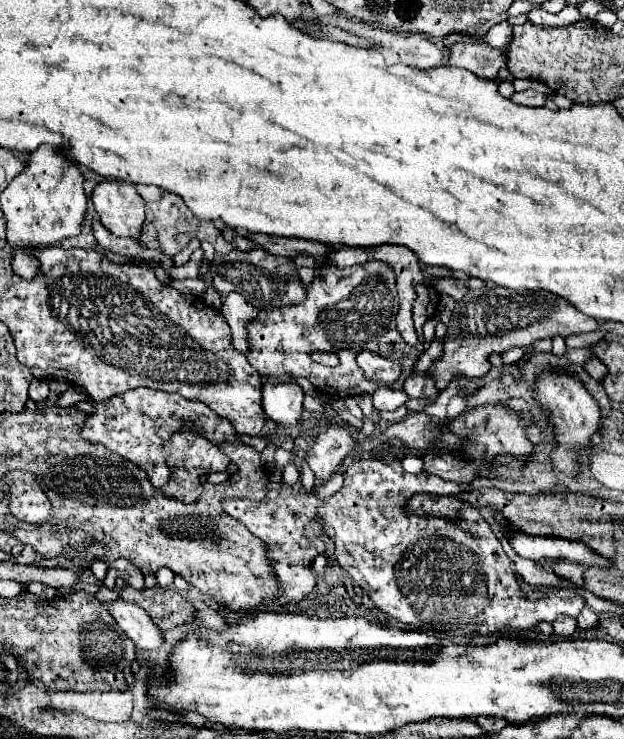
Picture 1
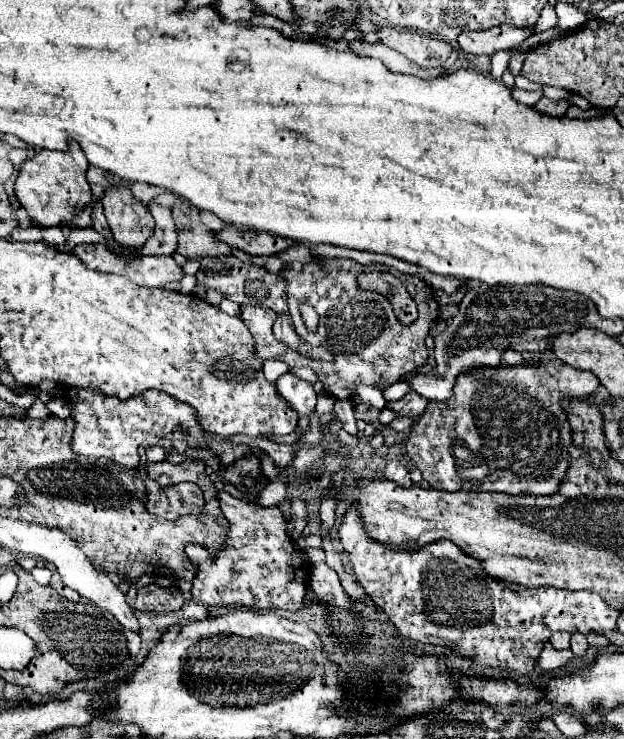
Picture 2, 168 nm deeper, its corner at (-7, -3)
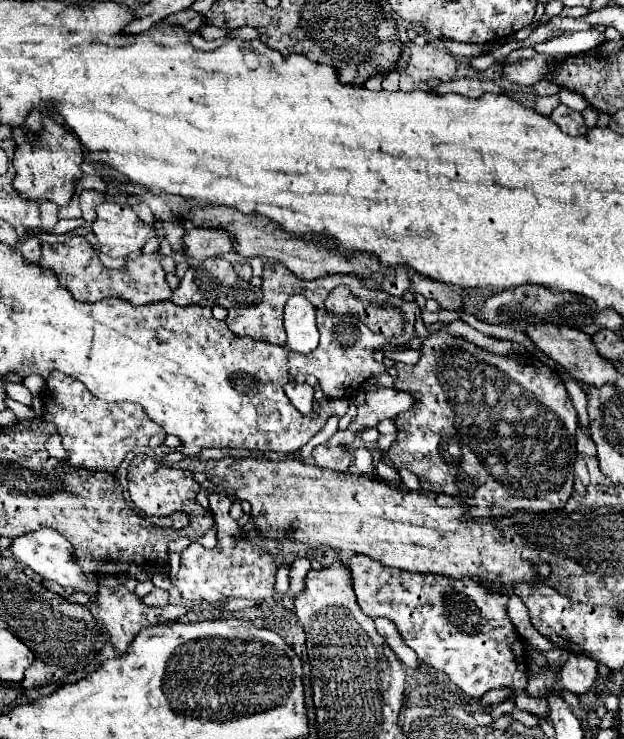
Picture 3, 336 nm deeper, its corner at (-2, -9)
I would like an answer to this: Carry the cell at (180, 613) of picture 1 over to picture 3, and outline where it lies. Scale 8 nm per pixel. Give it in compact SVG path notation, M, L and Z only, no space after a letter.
M154 588L150 594L146 594L142 598L142 602L146 606L166 606L168 604L168 592L166 590L160 590L160 588Z

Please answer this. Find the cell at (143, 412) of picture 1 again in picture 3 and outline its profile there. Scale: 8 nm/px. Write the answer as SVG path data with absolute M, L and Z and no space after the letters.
M52 374L46 380L46 392L42 396L46 406L46 420L54 422L62 436L62 446L68 454L68 462L76 468L104 470L116 474L118 466L128 452L136 446L160 446L166 432L160 424L148 418L142 406L136 404L110 404L96 398L82 382L66 376Z

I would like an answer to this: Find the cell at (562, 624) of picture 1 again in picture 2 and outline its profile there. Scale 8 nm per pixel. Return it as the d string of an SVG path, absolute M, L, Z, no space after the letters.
M573 632L573 634L571 634L571 652L573 652L577 658L583 658L583 656L587 654L587 648L589 648L587 638L585 638L583 634L579 634L579 632Z

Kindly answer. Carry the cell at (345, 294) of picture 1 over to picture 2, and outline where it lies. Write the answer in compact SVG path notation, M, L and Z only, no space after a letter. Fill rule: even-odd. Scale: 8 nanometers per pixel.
M313 258L307 264L301 262L291 262L283 264L281 274L287 280L287 302L289 302L289 316L293 320L295 332L301 336L303 342L311 346L323 346L333 354L333 362L327 364L323 360L313 360L313 358L299 358L299 354L282 343L273 336L273 314L271 310L265 308L251 308L251 306L241 306L241 320L249 328L249 332L255 338L255 348L257 348L257 358L261 362L269 358L277 358L287 362L291 368L295 366L309 366L315 370L319 376L323 388L333 394L335 398L351 398L351 392L359 384L369 384L369 386L379 386L385 390L393 382L399 382L401 376L413 372L419 366L427 364L427 348L425 348L425 338L429 334L431 324L437 320L437 304L423 306L423 316L411 324L411 326L401 326L399 320L393 314L391 302L377 294L377 292L365 292L357 284L357 274L361 272L361 264L345 258ZM307 300L313 304L321 316L319 320L319 330L309 332L303 326L301 314L299 314L299 302Z

